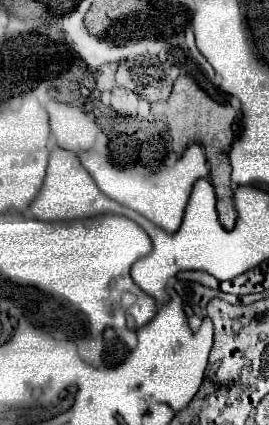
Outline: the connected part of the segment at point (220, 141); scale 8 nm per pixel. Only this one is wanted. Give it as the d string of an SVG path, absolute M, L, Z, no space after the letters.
M179 76L173 84L173 92L167 102L159 102L151 106L153 114L161 114L167 120L169 134L173 138L173 150L181 154L191 144L205 146L207 162L211 166L211 184L217 192L217 212L219 222L225 230L231 230L237 220L237 212L233 206L233 192L231 192L231 164L229 164L229 148L233 142L233 122L235 122L235 110L231 106L217 104L211 100L189 76Z

